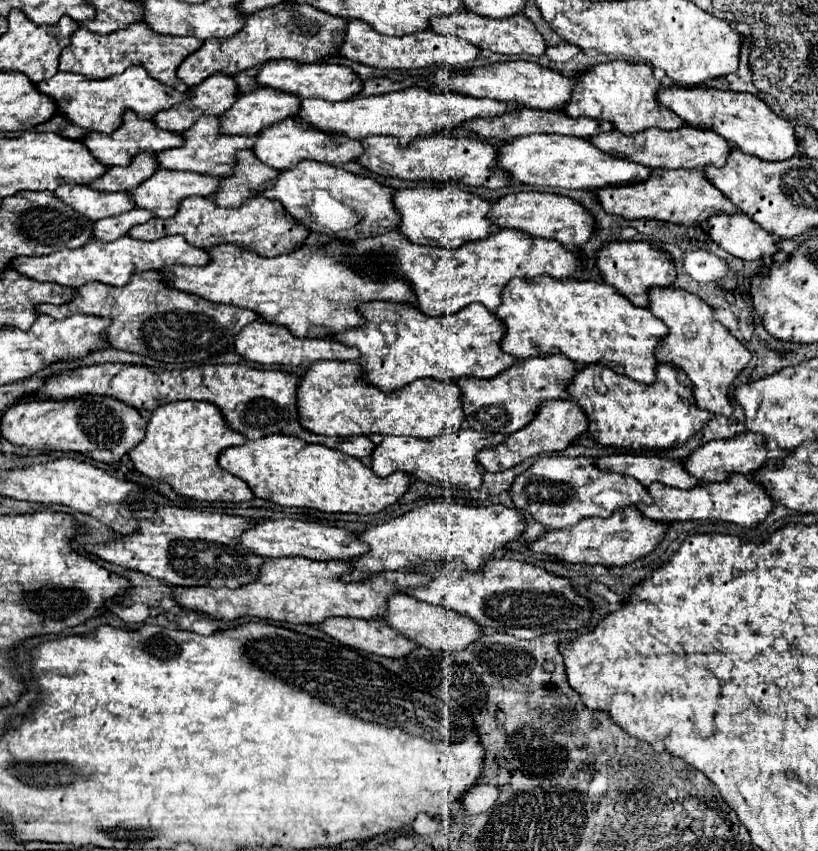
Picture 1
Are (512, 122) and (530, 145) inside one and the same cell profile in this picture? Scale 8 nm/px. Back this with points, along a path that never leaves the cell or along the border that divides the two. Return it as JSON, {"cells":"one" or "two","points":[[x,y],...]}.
{"cells":"two","points":[[505,141],[537,133],[556,133],[561,135],[572,135],[591,139]]}

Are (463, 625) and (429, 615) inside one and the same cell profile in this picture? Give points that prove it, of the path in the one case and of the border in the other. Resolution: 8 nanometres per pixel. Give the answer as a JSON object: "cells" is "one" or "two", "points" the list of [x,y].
{"cells":"one","points":[[446,625]]}

